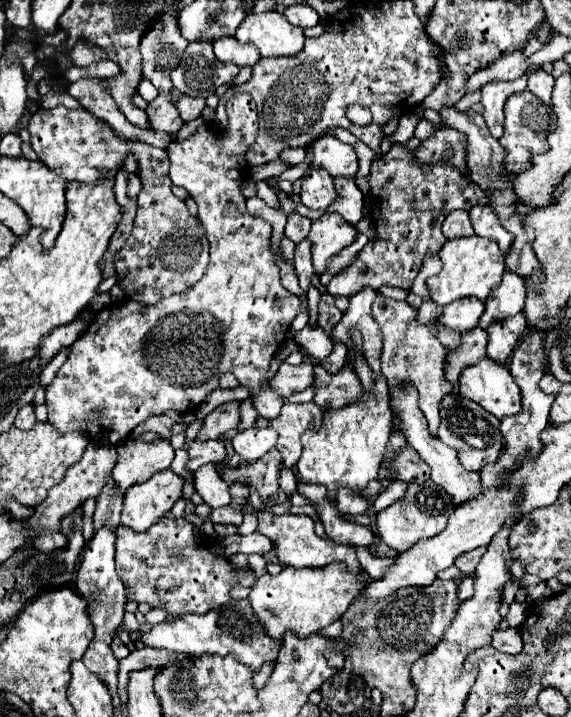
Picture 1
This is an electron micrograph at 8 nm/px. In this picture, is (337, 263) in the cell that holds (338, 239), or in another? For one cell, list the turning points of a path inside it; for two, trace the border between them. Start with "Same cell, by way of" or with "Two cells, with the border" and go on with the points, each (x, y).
Two cells, with the border (320, 276), (328, 269), (330, 260), (354, 242), (357, 231)

